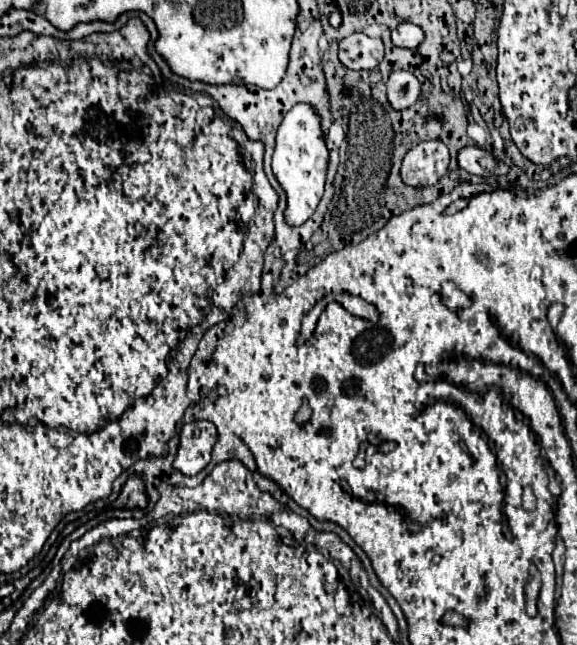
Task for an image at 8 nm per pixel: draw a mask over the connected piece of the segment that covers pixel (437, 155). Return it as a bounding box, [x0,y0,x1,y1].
[401,139,449,187]

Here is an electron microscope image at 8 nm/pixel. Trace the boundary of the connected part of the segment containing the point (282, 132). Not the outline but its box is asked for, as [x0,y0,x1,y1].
[273,103,329,225]

